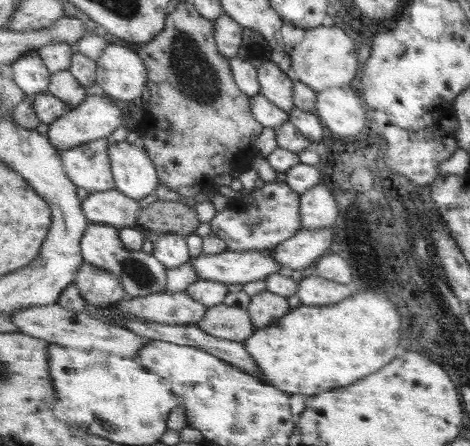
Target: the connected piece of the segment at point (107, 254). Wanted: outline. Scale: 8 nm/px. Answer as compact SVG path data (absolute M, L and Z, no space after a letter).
M94 224L88 228L88 232L84 234L84 242L82 242L82 250L84 250L84 260L98 266L98 268L106 268L112 270L114 274L120 276L120 280L124 282L124 288L128 290L130 298L138 298L138 296L150 296L154 292L164 294L168 288L168 268L156 260L150 250L140 250L140 252L130 252L124 246L124 240L120 238L120 228L116 226L104 226L104 224Z

